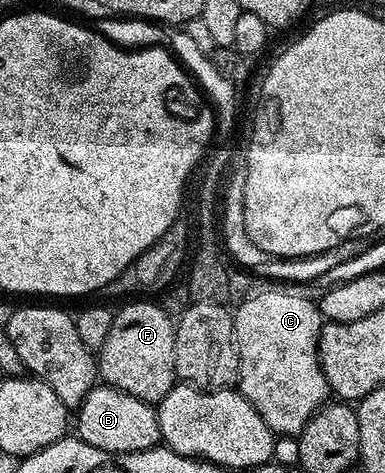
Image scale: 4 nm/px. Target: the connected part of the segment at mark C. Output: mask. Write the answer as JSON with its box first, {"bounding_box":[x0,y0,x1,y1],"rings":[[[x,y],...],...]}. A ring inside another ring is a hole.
{"bounding_box":[233,290,331,436],"rings":[[[261,290],[258,294],[253,294],[238,310],[233,314],[233,335],[237,341],[237,355],[239,356],[239,372],[237,380],[241,394],[251,404],[251,408],[255,408],[255,412],[259,412],[259,416],[263,416],[263,420],[267,424],[267,428],[271,428],[274,435],[277,436],[297,436],[300,435],[301,429],[308,424],[314,414],[330,401],[331,391],[325,373],[321,367],[321,361],[317,355],[317,338],[321,334],[323,322],[319,317],[319,306],[316,301],[313,302],[305,294],[296,294],[293,290]]]}

